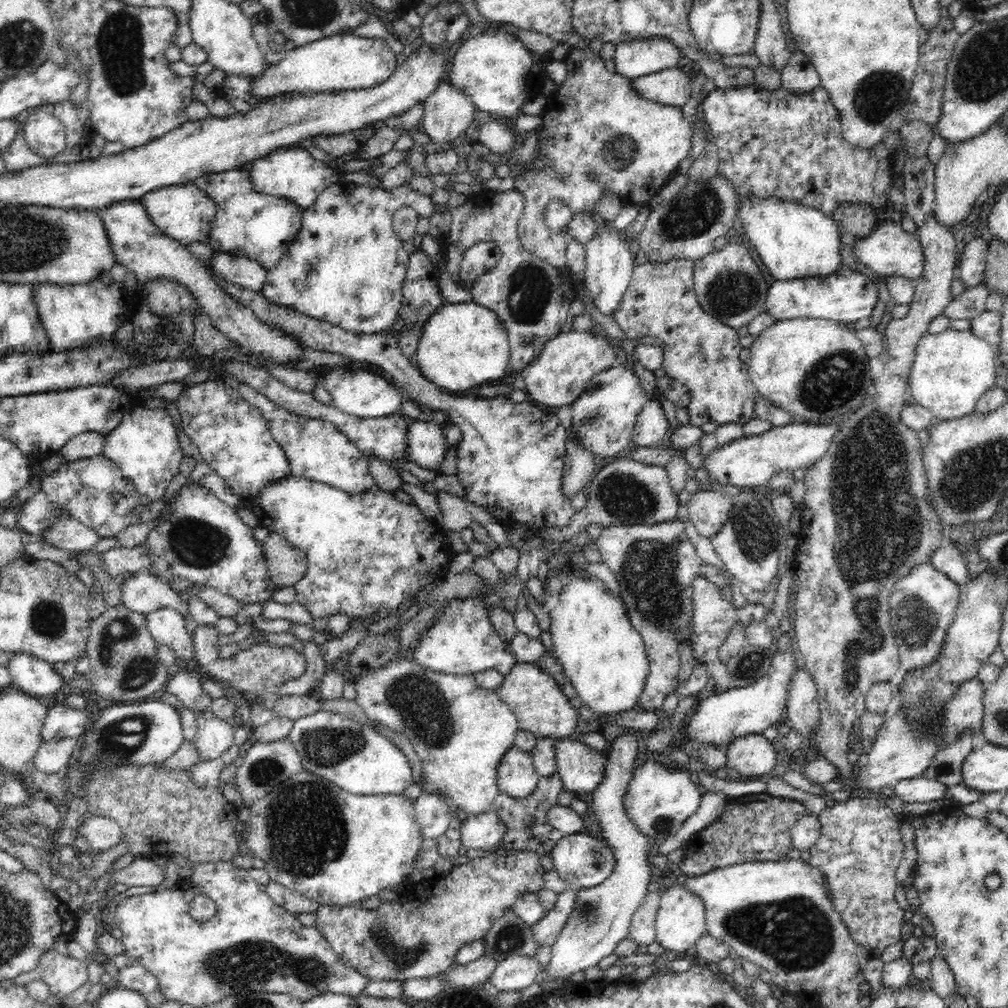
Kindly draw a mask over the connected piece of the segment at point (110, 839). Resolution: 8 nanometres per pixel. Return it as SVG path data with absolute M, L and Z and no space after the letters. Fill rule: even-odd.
M88 815L88 818L79 824L77 834L81 834L87 841L92 854L106 852L122 841L122 828L115 820L94 815Z

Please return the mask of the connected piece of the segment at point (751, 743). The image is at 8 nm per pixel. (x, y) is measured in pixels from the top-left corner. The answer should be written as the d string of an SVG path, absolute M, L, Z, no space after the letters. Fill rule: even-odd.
M764 735L738 736L727 745L725 765L744 776L760 776L773 770L776 753L774 745Z

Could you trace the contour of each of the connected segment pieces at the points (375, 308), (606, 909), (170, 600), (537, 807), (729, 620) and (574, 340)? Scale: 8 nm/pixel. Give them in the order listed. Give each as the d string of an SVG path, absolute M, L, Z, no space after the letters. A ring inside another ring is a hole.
M352 182L332 184L318 196L313 206L305 210L299 234L278 264L268 270L259 293L274 305L291 307L302 315L333 323L346 331L358 334L386 331L401 316L402 282L410 258L403 241L393 230L394 214L403 206L410 206L420 217L430 218L435 214L431 198L408 184L402 184L392 192L380 186L360 186Z
M620 734L612 744L612 750L607 755L606 772L602 783L592 794L592 806L590 812L594 813L598 819L602 839L606 841L606 845L612 849L614 857L616 857L616 866L612 870L612 874L599 884L592 888L576 891L576 906L570 914L570 918L566 920L564 929L560 932L556 942L551 946L551 959L543 968L545 974L549 978L567 978L574 972L584 970L588 967L596 966L602 958L612 954L615 946L622 940L628 938L632 915L644 900L648 889L646 888L651 881L652 873L650 871L650 861L648 860L650 852L650 840L648 836L642 834L637 826L631 822L626 816L626 809L623 807L626 790L628 784L635 773L634 760L638 756L638 738L630 734Z
M136 573L124 580L121 586L121 604L128 610L148 614L162 607L170 607L188 615L188 601L180 598L170 582L156 574Z
M554 771L550 776L540 777L536 790L527 798L514 799L501 793L494 800L493 809L498 813L500 820L506 824L506 834L501 841L502 848L531 850L540 854L540 856L550 853L563 834L557 828L548 824L547 810L558 804L557 798L562 791L562 780L557 771Z
M700 575L693 580L692 590L694 612L690 616L690 630L684 632L684 634L687 634L685 639L688 639L690 643L688 645L694 650L694 657L697 659L697 662L707 667L709 675L716 682L716 686L720 690L731 689L731 676L725 664L719 660L718 649L724 643L725 638L732 628L732 624L736 620L743 621L743 630L745 632L745 628L749 625L749 622L765 622L768 610L762 604L750 604L749 602L742 609L736 609L732 601L728 602L722 599L719 587L710 581L710 579Z
M567 328L549 340L538 356L524 367L524 390L534 404L555 411L561 406L572 404L582 392L586 392L593 376L614 365L620 365L623 361L621 351L608 337Z

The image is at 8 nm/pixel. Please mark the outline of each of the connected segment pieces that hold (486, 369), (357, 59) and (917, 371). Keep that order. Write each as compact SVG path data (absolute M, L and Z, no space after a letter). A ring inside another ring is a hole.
M473 301L446 303L421 326L417 367L424 378L448 393L503 379L508 361L509 340L504 324L494 312Z
M338 33L285 52L278 64L266 68L266 72L252 82L250 94L265 97L294 92L360 90L382 84L394 74L397 66L396 53L384 38Z
M948 327L938 334L926 333L916 344L914 360L910 367L910 396L916 404L933 412L935 421L958 420L974 412L980 397L995 386L997 346L990 346L984 339L978 338L971 330L957 331Z

